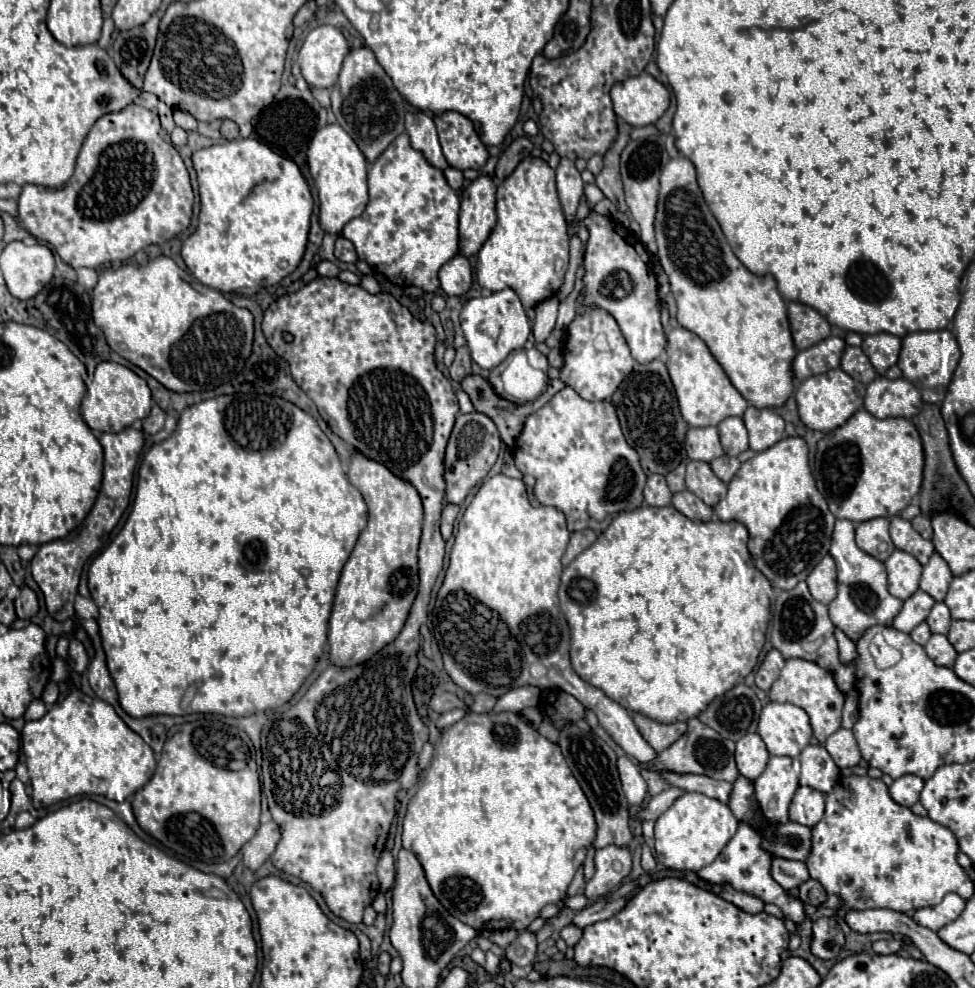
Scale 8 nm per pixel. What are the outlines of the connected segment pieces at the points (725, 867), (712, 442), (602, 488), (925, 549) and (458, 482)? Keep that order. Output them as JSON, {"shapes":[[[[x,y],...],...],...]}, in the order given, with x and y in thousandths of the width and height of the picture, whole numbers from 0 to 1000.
{"shapes":[[[[758,833],[755,845],[747,851],[747,855],[741,859],[741,863],[734,867],[732,873],[724,876],[722,880],[716,882],[716,888],[720,888],[726,894],[747,894],[755,902],[763,902],[769,906],[779,908],[784,914],[794,914],[802,920],[802,924],[812,930],[814,934],[823,934],[827,924],[825,924],[825,914],[818,908],[810,908],[792,888],[790,888],[790,863],[782,859],[781,843],[765,833]]],[[[708,432],[704,440],[704,456],[708,465],[714,467],[730,467],[734,463],[743,461],[743,454],[736,444],[734,432]]],[[[587,392],[578,394],[539,424],[527,450],[527,469],[535,481],[546,481],[550,485],[550,505],[556,511],[570,513],[581,521],[583,537],[613,535],[613,529],[622,523],[632,523],[642,515],[654,515],[661,509],[658,495],[663,491],[663,479],[656,473],[654,459],[646,454],[638,438],[630,410],[626,406],[601,406]]],[[[923,521],[913,525],[913,544],[915,544],[915,550],[919,552],[919,556],[925,556],[925,558],[937,562],[946,572],[950,572],[950,568],[958,560],[956,548],[950,548],[942,537],[935,535],[933,527],[925,525]]],[[[480,418],[480,420],[470,420],[466,436],[462,440],[462,448],[457,454],[457,465],[455,465],[455,485],[457,485],[457,507],[459,509],[474,509],[482,495],[494,487],[505,471],[511,465],[515,444],[511,440],[509,430],[505,428],[503,422],[496,418]]]]}

